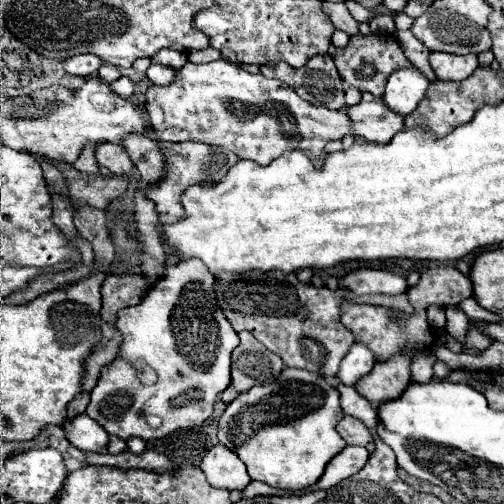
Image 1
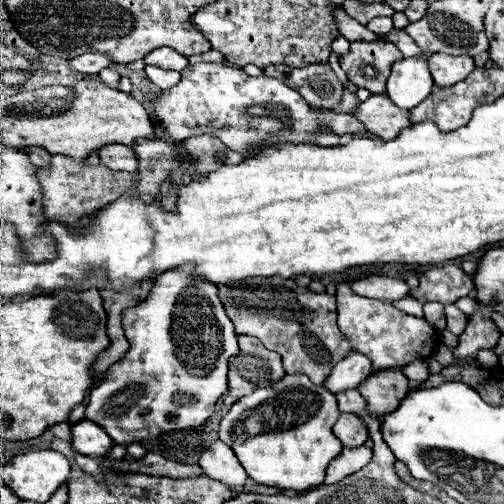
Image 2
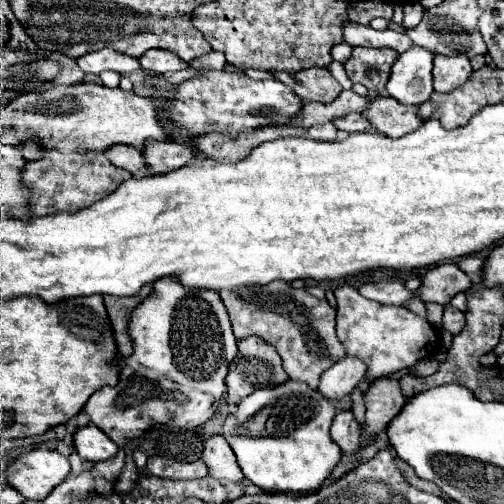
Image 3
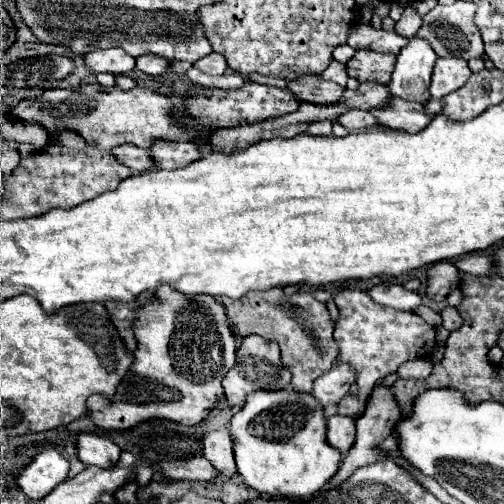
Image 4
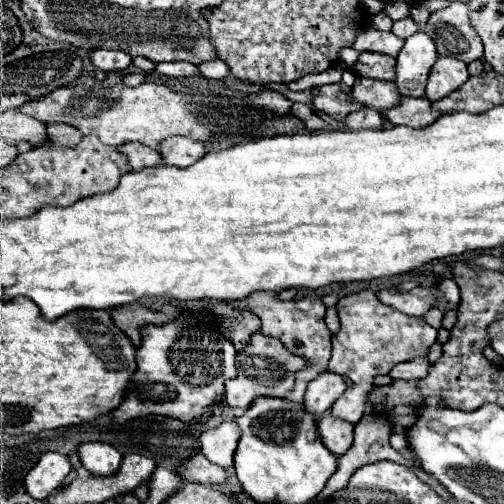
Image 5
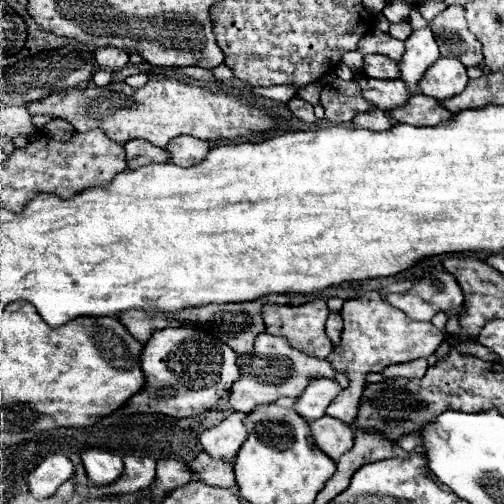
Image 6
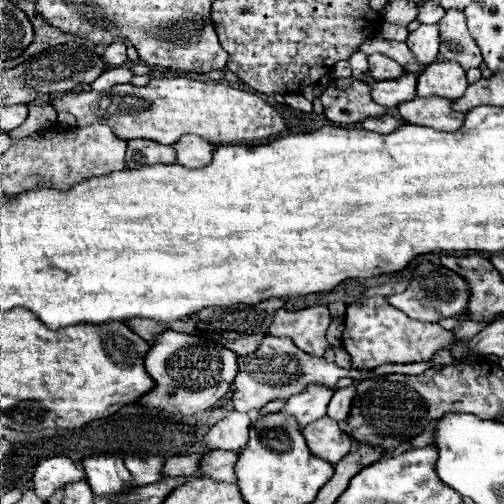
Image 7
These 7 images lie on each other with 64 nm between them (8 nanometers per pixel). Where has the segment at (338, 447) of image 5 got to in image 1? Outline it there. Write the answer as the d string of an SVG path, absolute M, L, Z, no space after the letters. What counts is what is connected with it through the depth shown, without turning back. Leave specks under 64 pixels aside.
M344 416L338 426L336 426L338 434L342 436L342 440L346 444L354 444L354 446L366 446L368 442L372 442L372 434L368 432L368 428L364 426L362 420L354 418L354 416Z

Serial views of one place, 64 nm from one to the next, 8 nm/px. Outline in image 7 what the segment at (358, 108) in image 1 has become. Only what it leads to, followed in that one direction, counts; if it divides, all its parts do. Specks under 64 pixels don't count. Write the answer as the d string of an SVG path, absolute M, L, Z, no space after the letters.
M440 96L408 100L398 106L400 118L408 120L408 124L430 126L434 130L458 130L464 124L464 114L452 108L452 100L444 100Z

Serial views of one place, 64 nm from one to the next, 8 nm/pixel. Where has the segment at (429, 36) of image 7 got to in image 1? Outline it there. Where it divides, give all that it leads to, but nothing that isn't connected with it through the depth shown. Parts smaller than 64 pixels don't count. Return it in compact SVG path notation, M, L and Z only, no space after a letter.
M416 66L398 68L386 84L384 102L394 112L400 112L402 116L410 114L418 102L426 96L426 90L430 86L430 80L424 76L424 72Z

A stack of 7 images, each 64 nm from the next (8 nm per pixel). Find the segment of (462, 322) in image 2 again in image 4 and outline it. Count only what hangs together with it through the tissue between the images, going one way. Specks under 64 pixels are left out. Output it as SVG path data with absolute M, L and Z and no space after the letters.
M446 306L446 308L442 308L442 326L448 330L448 332L452 332L452 330L456 330L456 328L460 328L460 324L462 324L462 318L460 318L460 314L458 314L458 310L456 308L452 308L452 306Z

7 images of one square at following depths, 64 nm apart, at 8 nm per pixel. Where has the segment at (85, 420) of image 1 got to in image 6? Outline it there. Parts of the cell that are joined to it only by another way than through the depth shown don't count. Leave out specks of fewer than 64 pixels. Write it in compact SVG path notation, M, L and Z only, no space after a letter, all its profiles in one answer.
M84 450L82 464L96 488L110 486L112 482L120 480L120 476L124 474L122 458L118 454L104 452L104 450Z

